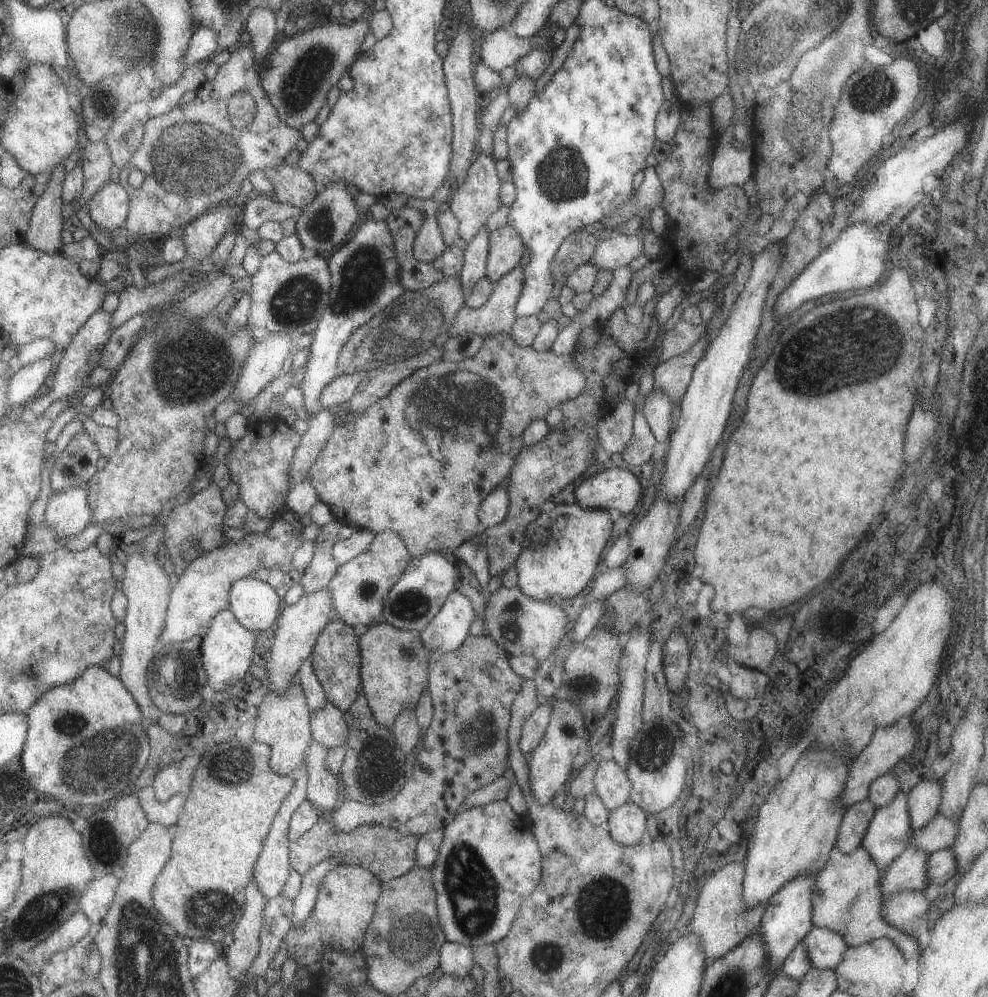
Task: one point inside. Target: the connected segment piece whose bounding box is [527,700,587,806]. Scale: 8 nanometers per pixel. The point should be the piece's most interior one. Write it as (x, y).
(549, 764)

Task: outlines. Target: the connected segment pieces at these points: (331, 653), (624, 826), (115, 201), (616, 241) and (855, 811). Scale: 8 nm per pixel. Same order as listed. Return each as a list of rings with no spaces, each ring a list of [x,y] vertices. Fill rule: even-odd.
[[[333,618],[325,624],[321,634],[315,640],[315,646],[307,658],[313,666],[313,674],[317,676],[327,704],[333,704],[341,712],[347,712],[349,706],[355,702],[359,690],[361,690],[361,678],[359,678],[359,668],[361,668],[361,656],[359,656],[359,638],[355,636],[355,628],[345,624],[339,618]]]
[[[623,804],[609,814],[605,822],[611,838],[619,844],[639,844],[643,832],[647,832],[647,812],[637,804]]]
[[[107,182],[103,184],[93,198],[85,204],[95,228],[99,230],[117,230],[123,228],[129,214],[129,194],[121,184]]]
[[[615,234],[599,238],[587,264],[593,264],[597,270],[611,270],[611,272],[617,268],[625,268],[631,262],[631,258],[643,254],[641,242],[643,240],[633,234],[629,236]]]
[[[867,800],[857,802],[845,810],[845,814],[839,822],[837,842],[835,842],[835,848],[839,850],[839,854],[851,854],[855,848],[861,846],[861,840],[865,836],[865,830],[867,830],[867,824],[869,824],[873,812],[875,812],[875,808]]]

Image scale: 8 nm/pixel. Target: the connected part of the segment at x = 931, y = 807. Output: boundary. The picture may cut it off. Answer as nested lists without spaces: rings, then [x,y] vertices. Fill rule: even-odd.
[[[933,778],[921,780],[907,792],[907,816],[913,830],[919,830],[937,816],[939,794],[939,782],[935,782]]]

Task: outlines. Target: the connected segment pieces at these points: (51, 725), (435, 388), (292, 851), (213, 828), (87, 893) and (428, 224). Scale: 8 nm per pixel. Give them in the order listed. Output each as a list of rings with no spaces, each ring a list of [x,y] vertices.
[[[99,666],[83,670],[83,674],[75,682],[57,686],[41,694],[39,700],[25,712],[25,720],[27,736],[19,754],[19,764],[27,784],[39,794],[45,794],[47,798],[59,800],[63,804],[79,806],[79,810],[85,810],[85,804],[111,804],[123,790],[127,790],[127,786],[133,784],[151,754],[147,732],[141,726],[139,704],[125,690],[119,678],[111,676],[105,668]]]
[[[521,266],[513,268],[509,274],[501,276],[495,284],[493,284],[493,292],[489,294],[487,302],[479,308],[467,308],[463,304],[463,308],[455,314],[455,320],[451,324],[451,328],[447,330],[445,338],[449,336],[455,336],[459,332],[471,332],[471,334],[477,334],[477,336],[483,336],[483,342],[479,346],[479,350],[471,356],[471,358],[465,358],[461,362],[447,362],[447,360],[439,360],[439,362],[433,362],[431,366],[425,366],[421,370],[415,370],[411,376],[407,376],[405,380],[401,380],[385,398],[381,398],[379,402],[371,404],[361,416],[353,418],[353,422],[341,422],[337,420],[335,422],[335,428],[329,436],[329,440],[325,442],[321,454],[317,456],[317,460],[313,462],[313,466],[309,468],[309,482],[313,486],[313,490],[317,492],[319,496],[319,502],[325,502],[331,510],[331,514],[337,518],[337,522],[345,524],[345,526],[353,526],[355,530],[371,530],[373,534],[379,534],[379,532],[395,532],[399,534],[399,538],[403,540],[403,544],[407,546],[411,558],[419,558],[423,554],[447,554],[447,552],[453,552],[455,548],[459,548],[463,542],[469,542],[473,540],[479,532],[481,532],[481,522],[477,518],[477,512],[479,512],[479,506],[481,502],[501,484],[501,480],[505,480],[513,468],[513,462],[517,458],[517,454],[523,450],[523,438],[521,438],[521,432],[535,420],[541,420],[549,410],[555,410],[559,404],[563,402],[569,402],[573,398],[577,398],[581,394],[581,390],[585,390],[585,376],[583,372],[577,368],[577,364],[573,362],[571,356],[557,356],[553,352],[535,352],[531,346],[529,348],[523,348],[519,344],[513,342],[513,338],[509,336],[509,330],[515,322],[515,304],[519,300],[519,294],[523,290],[523,270]]]
[[[327,816],[319,818],[311,830],[307,830],[301,838],[295,842],[289,842],[289,862],[291,870],[299,872],[301,878],[319,862],[323,860],[337,860],[339,866],[351,864],[351,866],[361,866],[369,870],[375,878],[381,880],[381,884],[401,878],[407,874],[411,868],[415,868],[415,850],[417,850],[419,838],[413,834],[403,832],[403,828],[391,828],[389,824],[361,824],[353,828],[351,832],[337,830]]]
[[[253,738],[247,742],[229,740],[211,746],[195,766],[193,782],[183,804],[183,814],[175,824],[175,838],[171,842],[173,856],[163,866],[163,872],[157,874],[151,888],[153,908],[163,918],[163,922],[169,924],[185,942],[211,940],[213,944],[221,946],[223,936],[231,934],[235,924],[239,924],[245,882],[249,882],[251,868],[261,850],[261,842],[269,830],[271,818],[295,784],[291,774],[273,774],[267,762],[269,754],[271,748],[267,744],[255,742]]]
[[[111,874],[91,880],[91,882],[85,886],[85,890],[79,894],[79,898],[77,898],[77,910],[79,910],[91,924],[99,922],[99,920],[105,916],[109,904],[111,904],[115,886],[117,886],[117,878],[111,876]]]
[[[433,210],[423,218],[425,220],[413,240],[413,258],[421,264],[429,264],[447,250],[447,244],[443,242],[443,234],[437,226],[437,212]]]

